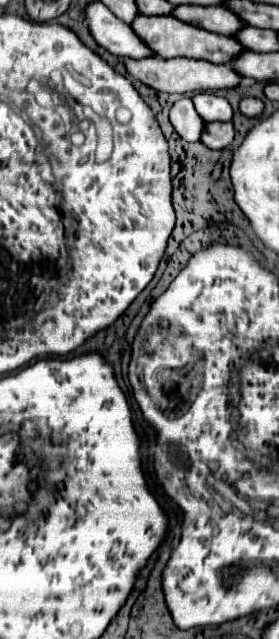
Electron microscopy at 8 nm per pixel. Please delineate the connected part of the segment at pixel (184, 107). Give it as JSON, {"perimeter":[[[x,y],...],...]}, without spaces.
{"perimeter":[[[181,99],[171,109],[171,123],[175,131],[189,143],[201,141],[201,133],[205,127],[205,121],[199,117],[199,113],[193,107],[191,99]]]}

